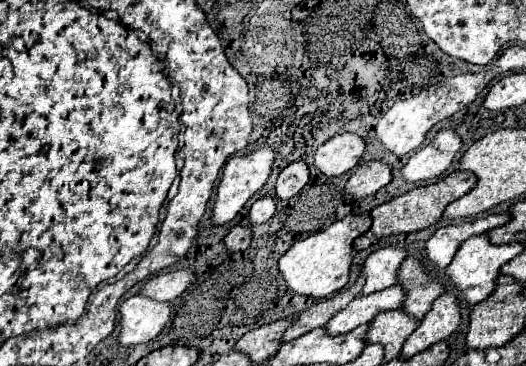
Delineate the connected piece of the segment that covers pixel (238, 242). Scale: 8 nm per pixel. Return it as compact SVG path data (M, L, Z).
M233 226L229 230L229 234L223 238L223 242L225 242L227 250L231 250L231 252L245 250L251 244L251 230L245 226Z

